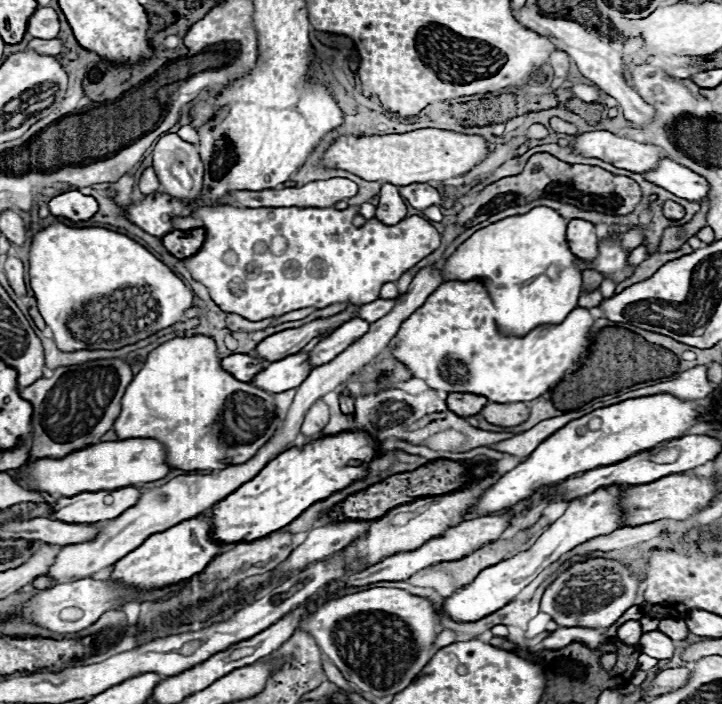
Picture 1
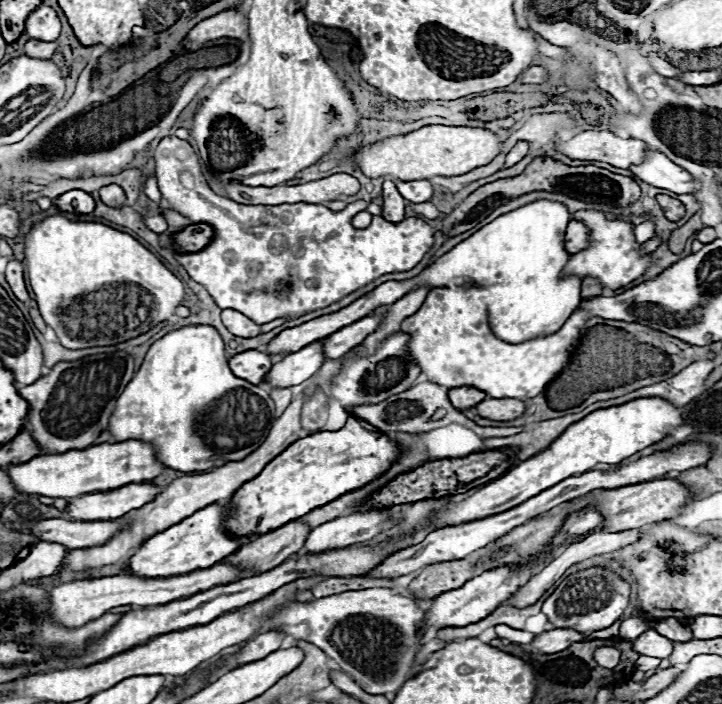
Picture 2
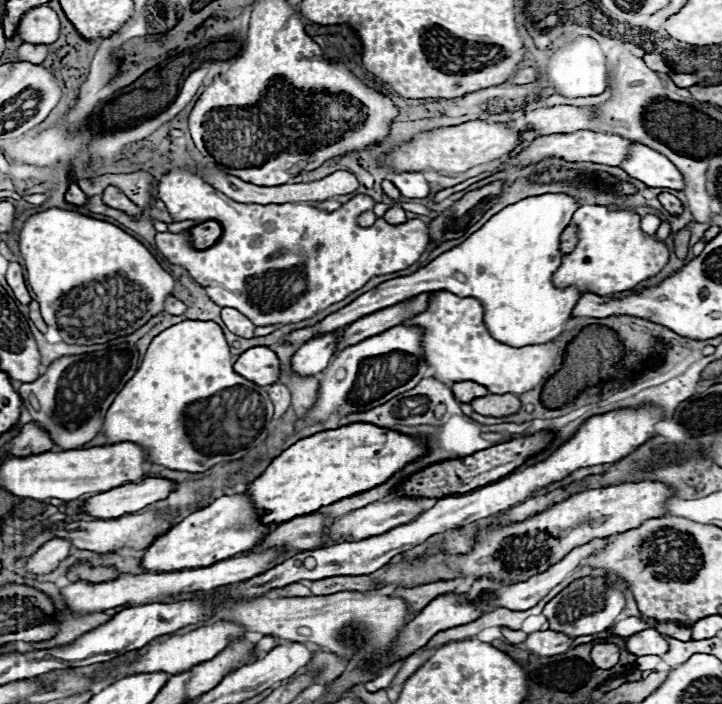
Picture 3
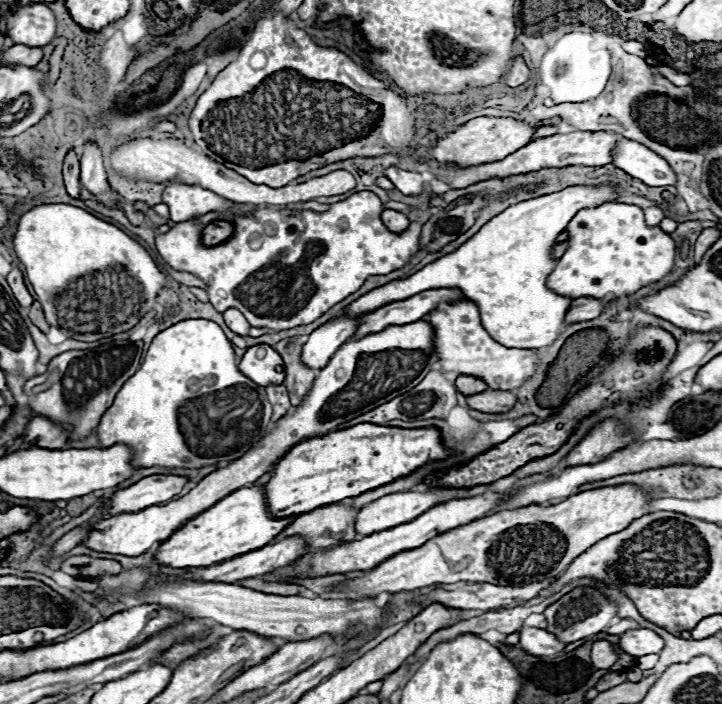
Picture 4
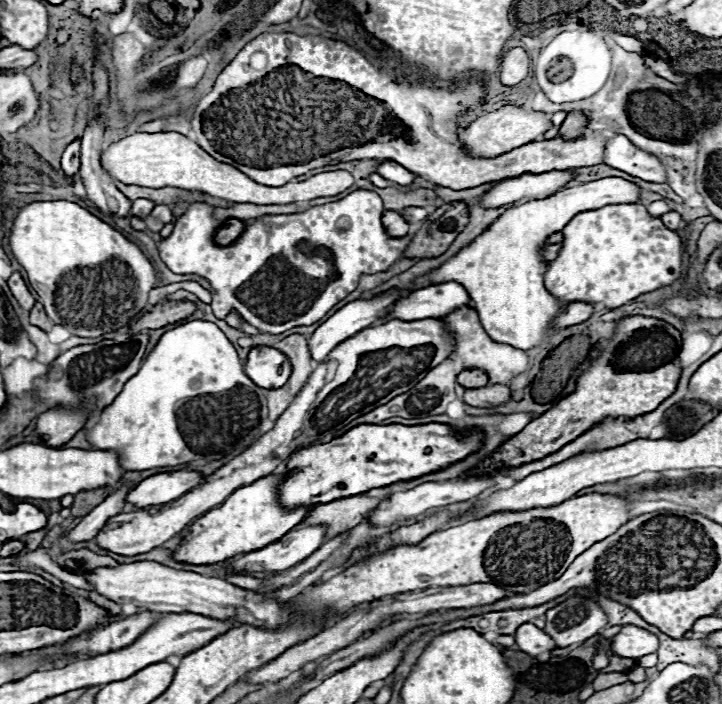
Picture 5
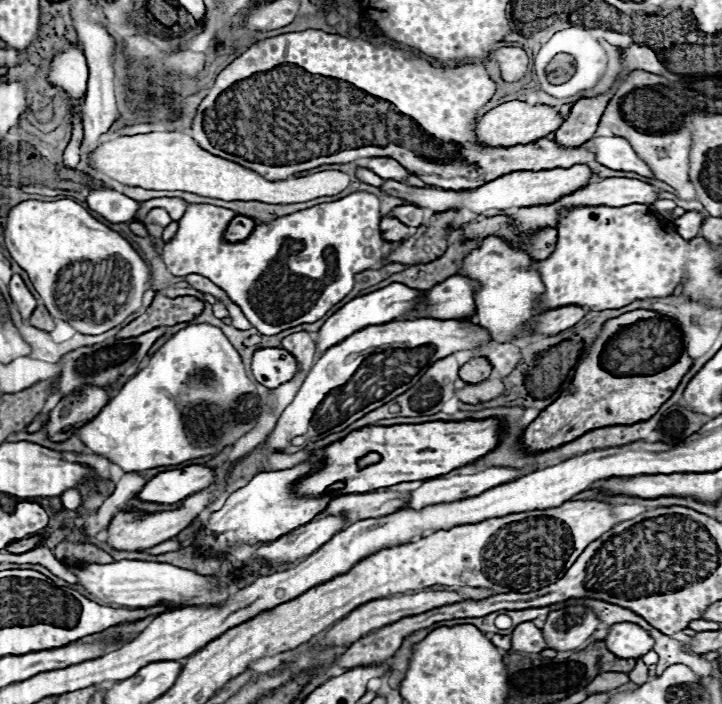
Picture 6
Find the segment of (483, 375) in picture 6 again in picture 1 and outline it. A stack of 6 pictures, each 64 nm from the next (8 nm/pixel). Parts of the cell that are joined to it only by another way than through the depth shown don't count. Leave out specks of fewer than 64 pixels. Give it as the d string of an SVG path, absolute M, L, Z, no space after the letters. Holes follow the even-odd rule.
M448 394L448 400L446 400L448 408L456 412L456 416L464 416L464 418L480 414L486 402L488 400L484 396L474 396L474 394Z

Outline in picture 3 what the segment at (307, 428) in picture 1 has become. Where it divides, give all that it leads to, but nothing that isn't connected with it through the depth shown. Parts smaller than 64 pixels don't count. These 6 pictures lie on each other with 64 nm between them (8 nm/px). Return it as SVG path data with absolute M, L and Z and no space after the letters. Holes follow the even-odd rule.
M288 376L286 386L292 392L292 408L296 410L298 418L304 418L310 408L316 404L318 398L318 380L314 376L298 378L298 376Z

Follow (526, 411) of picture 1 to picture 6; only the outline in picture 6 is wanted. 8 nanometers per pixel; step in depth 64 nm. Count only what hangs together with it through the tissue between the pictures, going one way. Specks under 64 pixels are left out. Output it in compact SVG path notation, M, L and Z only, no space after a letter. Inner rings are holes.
M488 378L480 384L466 384L462 390L456 392L456 396L466 404L478 404L486 400L494 400L504 394L504 384L498 378Z

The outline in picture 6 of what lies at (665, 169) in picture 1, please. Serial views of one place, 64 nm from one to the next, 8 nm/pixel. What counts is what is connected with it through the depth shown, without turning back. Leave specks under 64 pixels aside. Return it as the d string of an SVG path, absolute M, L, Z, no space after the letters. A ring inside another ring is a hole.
M606 136L606 138L594 138L592 148L596 152L596 158L600 164L612 168L612 170L624 170L624 172L634 172L644 178L654 178L652 168L640 160L640 156L632 150L628 140L622 136Z

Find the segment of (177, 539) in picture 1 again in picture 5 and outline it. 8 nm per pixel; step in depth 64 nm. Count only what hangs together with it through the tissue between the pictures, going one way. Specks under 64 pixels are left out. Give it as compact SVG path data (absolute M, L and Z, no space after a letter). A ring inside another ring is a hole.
M274 474L274 476L264 476L258 478L256 482L242 486L234 490L220 508L208 510L204 516L196 518L188 530L180 532L180 542L176 548L172 548L172 558L182 564L216 564L224 562L236 554L246 554L258 548L264 548L278 538L282 538L286 532L290 532L296 524L304 520L304 516L312 508L294 508L294 510L282 510L276 488L284 476Z

